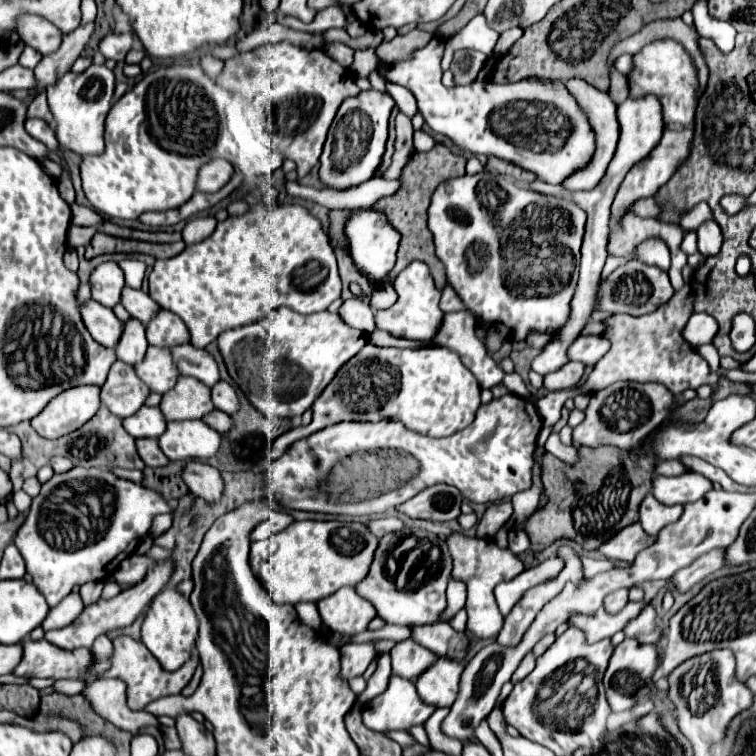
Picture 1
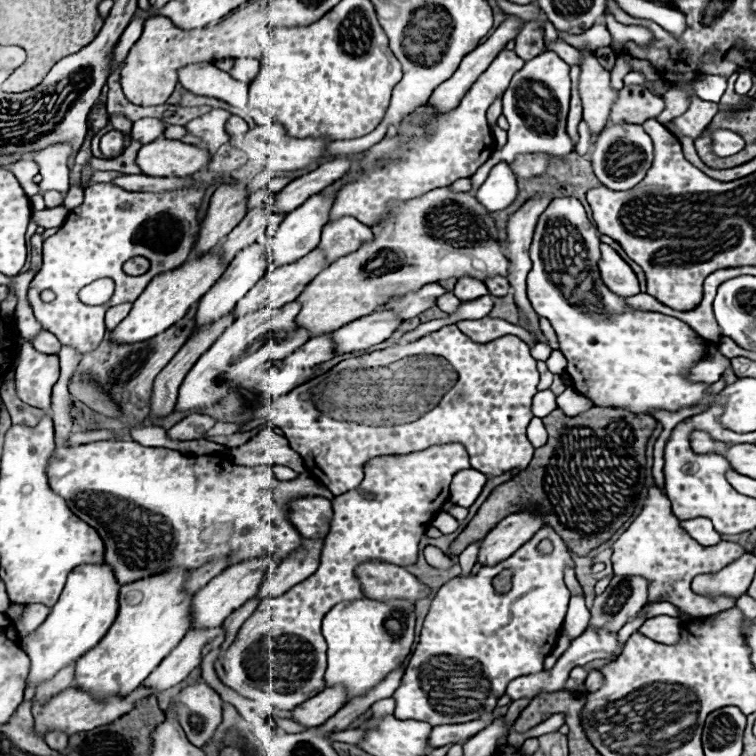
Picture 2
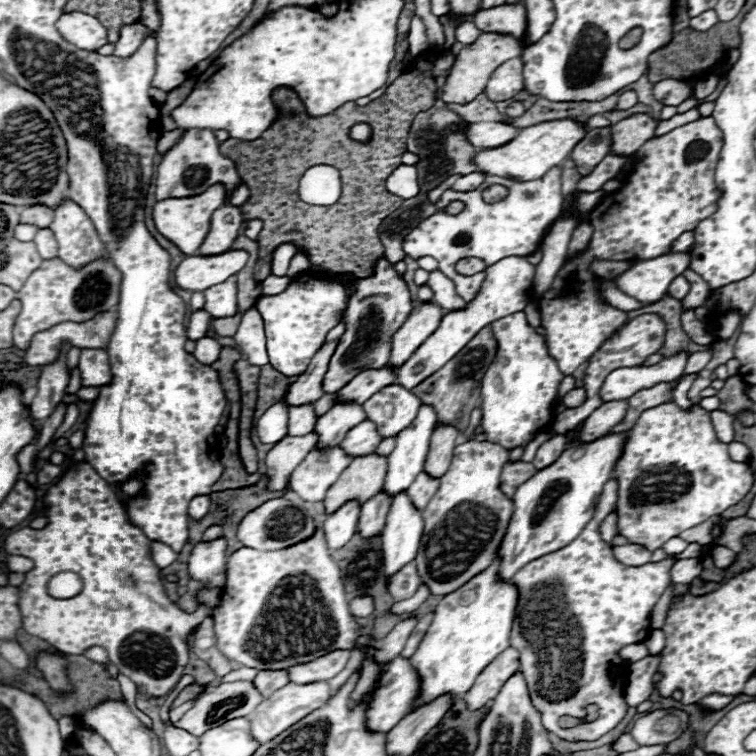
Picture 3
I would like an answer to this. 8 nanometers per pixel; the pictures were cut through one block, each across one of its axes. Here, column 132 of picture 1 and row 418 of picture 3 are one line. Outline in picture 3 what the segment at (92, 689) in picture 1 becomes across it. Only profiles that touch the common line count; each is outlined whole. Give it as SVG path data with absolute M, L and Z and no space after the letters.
M722 410L710 412L710 418L712 418L712 426L714 426L714 432L716 432L718 440L730 444L734 440L734 426L732 426L734 418L730 414L724 414Z

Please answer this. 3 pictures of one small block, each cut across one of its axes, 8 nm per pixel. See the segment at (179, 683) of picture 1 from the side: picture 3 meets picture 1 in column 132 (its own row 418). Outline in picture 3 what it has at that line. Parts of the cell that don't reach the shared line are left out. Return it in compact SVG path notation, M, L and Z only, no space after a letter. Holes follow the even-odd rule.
M674 402L642 412L630 430L614 478L618 480L618 532L630 544L642 544L652 552L680 532L738 504L754 484L748 462L730 460L728 444L716 438L710 412L698 404L682 410ZM660 468L682 472L658 472Z

